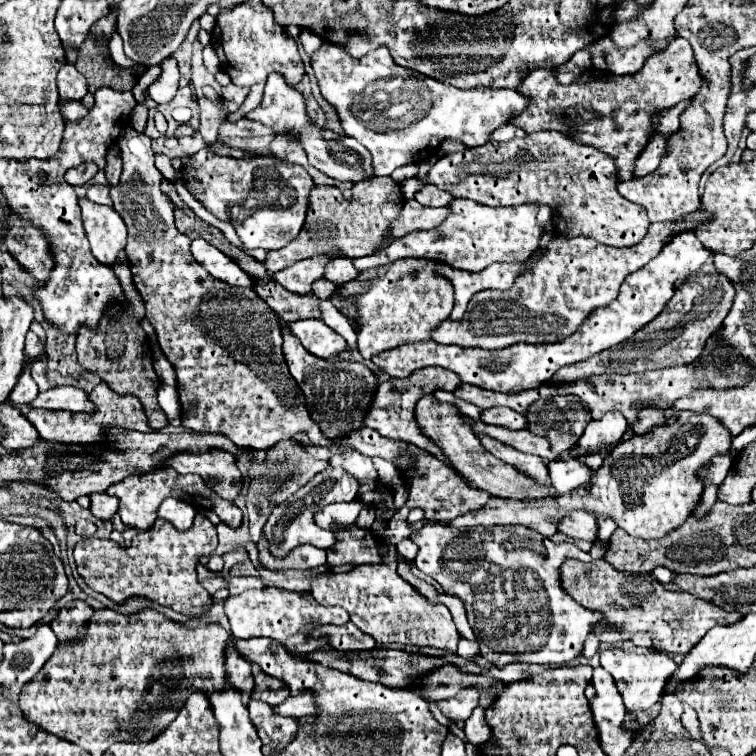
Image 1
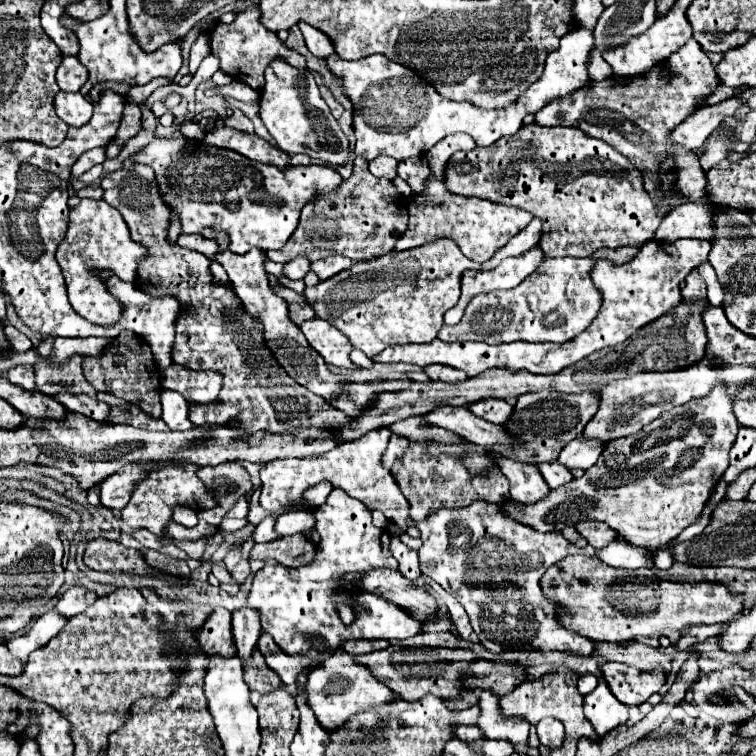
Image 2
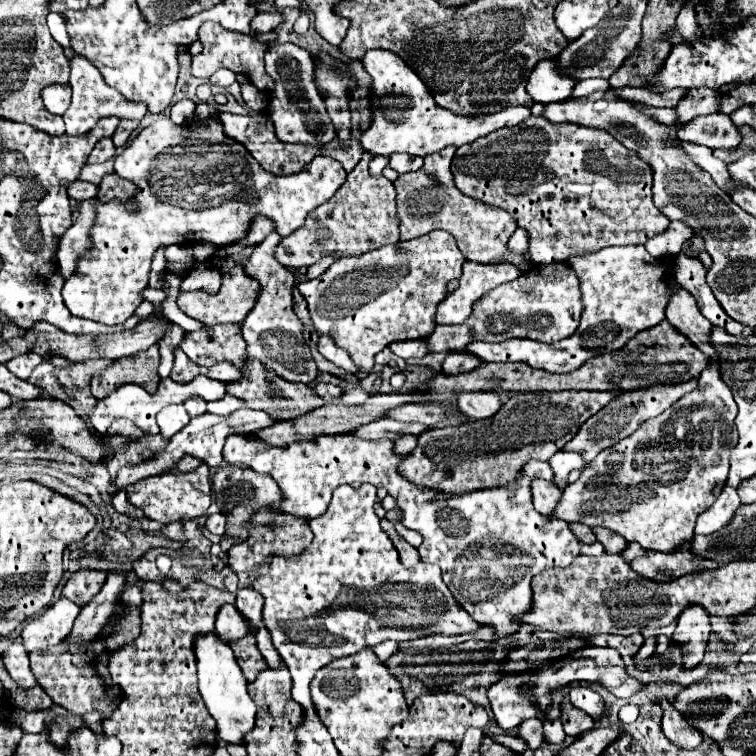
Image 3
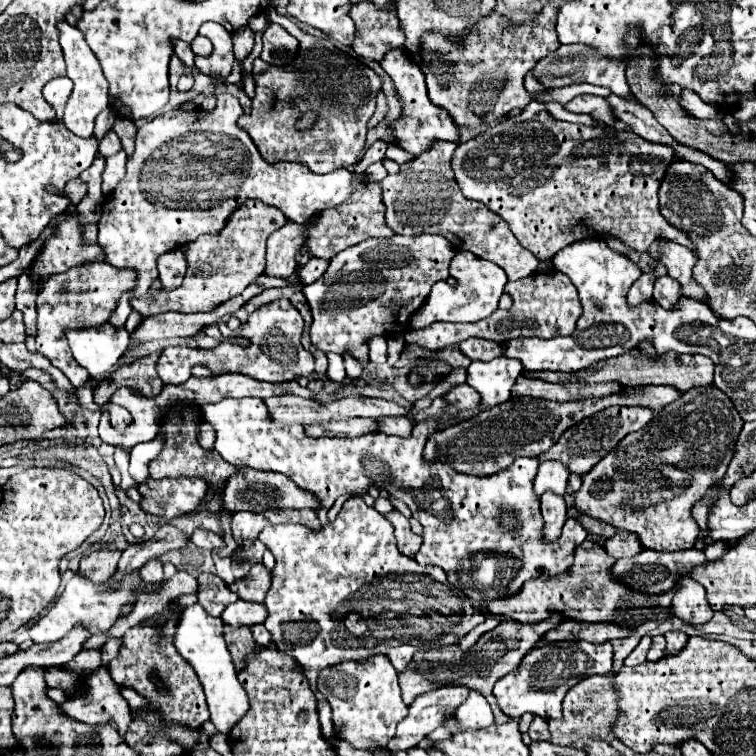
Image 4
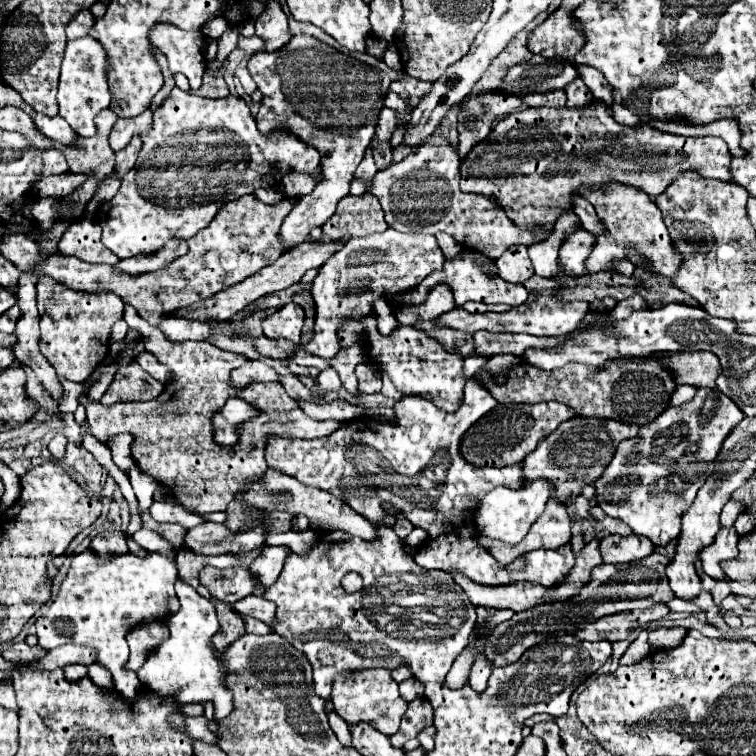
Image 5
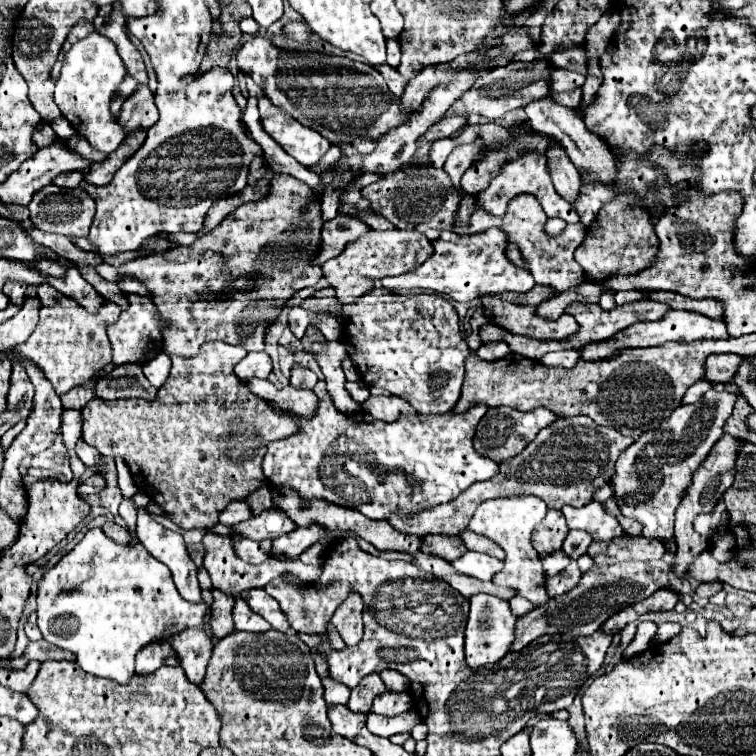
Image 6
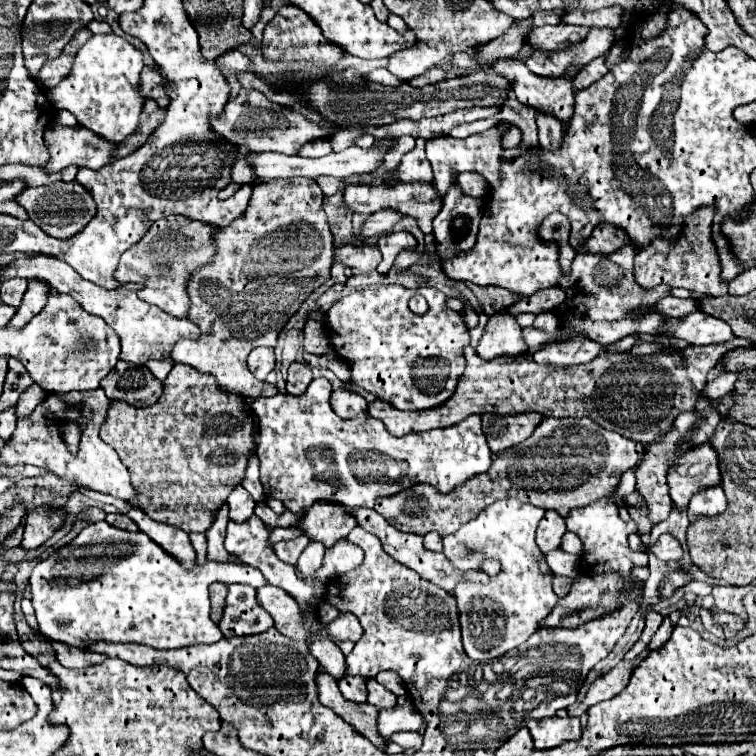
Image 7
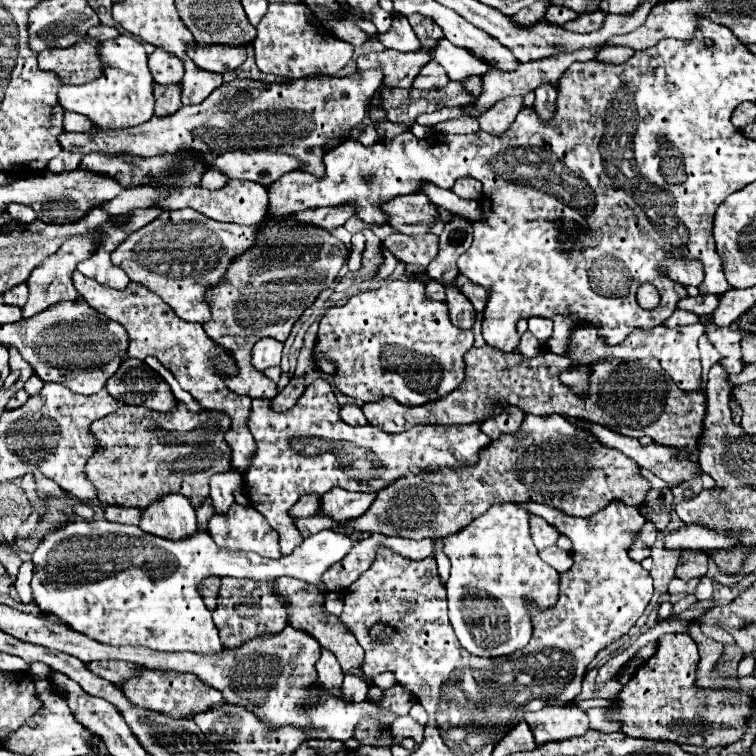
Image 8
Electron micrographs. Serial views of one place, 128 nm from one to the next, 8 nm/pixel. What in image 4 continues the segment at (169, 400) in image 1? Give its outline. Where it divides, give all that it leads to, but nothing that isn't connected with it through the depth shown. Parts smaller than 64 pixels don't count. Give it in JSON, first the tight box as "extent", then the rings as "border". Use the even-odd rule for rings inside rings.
{"extent":[130,438,164,484],"border":[[[154,438],[154,440],[150,440],[150,442],[136,444],[136,446],[130,450],[130,474],[132,474],[132,478],[134,478],[138,484],[146,480],[146,476],[148,476],[148,462],[160,454],[160,450],[162,450],[162,440],[164,440],[164,438]]]}

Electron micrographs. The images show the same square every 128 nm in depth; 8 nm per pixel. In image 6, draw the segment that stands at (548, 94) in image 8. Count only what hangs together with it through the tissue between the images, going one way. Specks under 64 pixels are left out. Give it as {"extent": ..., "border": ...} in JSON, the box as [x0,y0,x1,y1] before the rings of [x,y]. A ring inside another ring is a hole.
{"extent":[548,140,582,202],"border":[[[550,140],[550,150],[548,150],[548,168],[552,172],[552,182],[556,192],[566,200],[566,202],[576,202],[582,186],[582,178],[576,172],[574,164],[566,156],[564,148],[556,142]]]}

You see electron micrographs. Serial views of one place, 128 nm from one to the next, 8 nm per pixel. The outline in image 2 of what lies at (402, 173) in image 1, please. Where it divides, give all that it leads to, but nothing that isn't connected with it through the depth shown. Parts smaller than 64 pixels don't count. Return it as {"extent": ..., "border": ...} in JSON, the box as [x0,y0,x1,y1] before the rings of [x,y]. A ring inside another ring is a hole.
{"extent":[370,158,400,180],"border":[[[378,158],[378,160],[374,160],[374,162],[370,164],[370,172],[376,174],[376,176],[384,176],[384,178],[388,178],[388,180],[394,180],[394,178],[398,176],[398,172],[396,172],[398,164],[400,164],[400,162],[394,160],[394,158]]]}

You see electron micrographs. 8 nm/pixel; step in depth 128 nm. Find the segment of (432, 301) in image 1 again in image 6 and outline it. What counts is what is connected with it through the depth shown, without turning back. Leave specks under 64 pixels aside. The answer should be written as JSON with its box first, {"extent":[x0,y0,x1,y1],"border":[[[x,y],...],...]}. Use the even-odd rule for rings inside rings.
{"extent":[310,230,432,414],"border":[[[388,230],[388,232],[366,232],[356,242],[350,242],[344,252],[328,262],[322,264],[324,278],[334,288],[334,296],[340,304],[352,304],[356,298],[364,296],[374,288],[376,278],[386,276],[400,276],[412,272],[432,252],[432,242],[420,232],[402,232],[402,230]],[[326,342],[326,344],[312,344],[310,352],[314,354],[324,380],[328,384],[328,392],[332,396],[334,406],[344,414],[356,414],[360,412],[360,404],[350,398],[350,394],[344,388],[344,372],[342,372],[342,360],[346,358],[346,348],[342,348],[340,342]]]}

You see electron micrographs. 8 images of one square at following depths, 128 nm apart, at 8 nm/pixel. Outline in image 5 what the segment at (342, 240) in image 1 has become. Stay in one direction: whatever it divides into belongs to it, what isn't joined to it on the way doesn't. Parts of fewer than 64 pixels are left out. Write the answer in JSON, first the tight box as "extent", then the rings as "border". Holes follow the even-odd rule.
{"extent":[322,108,396,244],"border":[[[382,108],[380,120],[378,120],[378,126],[376,126],[376,138],[378,140],[390,140],[394,130],[396,130],[396,112]],[[370,192],[346,196],[338,202],[334,216],[322,226],[322,244],[340,242],[348,236],[368,236],[388,228],[378,198]]]}

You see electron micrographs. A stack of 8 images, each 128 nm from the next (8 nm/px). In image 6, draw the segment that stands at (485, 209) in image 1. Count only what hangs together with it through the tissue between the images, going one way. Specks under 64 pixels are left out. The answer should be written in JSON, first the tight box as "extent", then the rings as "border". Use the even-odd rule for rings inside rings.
{"extent":[362,166,586,292],"border":[[[422,166],[422,168],[400,168],[398,172],[384,174],[382,180],[366,186],[362,190],[364,198],[370,202],[370,206],[378,212],[382,212],[384,218],[388,218],[398,230],[418,230],[426,232],[430,228],[436,230],[452,230],[454,232],[454,212],[458,212],[458,188],[450,184],[450,176],[444,170]],[[532,194],[514,196],[514,200],[510,200],[510,206],[506,208],[504,216],[494,216],[494,214],[486,212],[478,204],[478,198],[476,198],[474,216],[470,216],[468,230],[460,230],[460,234],[472,236],[472,234],[484,232],[486,228],[492,228],[492,226],[502,228],[502,232],[506,232],[508,242],[514,242],[514,244],[520,246],[520,252],[524,254],[526,262],[530,264],[530,274],[534,276],[536,284],[552,286],[558,292],[564,292],[564,290],[570,290],[570,288],[584,282],[584,272],[582,272],[582,266],[574,260],[574,250],[586,238],[586,228],[582,228],[582,224],[568,224],[558,236],[550,236],[544,230],[546,220],[548,220],[548,216],[544,214],[542,206],[538,204],[536,196],[532,196]]]}

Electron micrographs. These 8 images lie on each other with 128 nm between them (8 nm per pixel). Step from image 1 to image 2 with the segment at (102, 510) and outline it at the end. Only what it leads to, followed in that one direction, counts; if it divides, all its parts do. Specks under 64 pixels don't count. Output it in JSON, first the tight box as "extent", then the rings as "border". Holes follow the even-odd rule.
{"extent":[100,464,150,510],"border":[[[126,464],[122,472],[110,476],[100,484],[100,504],[110,510],[122,510],[128,504],[132,488],[138,480],[144,480],[150,472],[144,472],[138,464]]]}

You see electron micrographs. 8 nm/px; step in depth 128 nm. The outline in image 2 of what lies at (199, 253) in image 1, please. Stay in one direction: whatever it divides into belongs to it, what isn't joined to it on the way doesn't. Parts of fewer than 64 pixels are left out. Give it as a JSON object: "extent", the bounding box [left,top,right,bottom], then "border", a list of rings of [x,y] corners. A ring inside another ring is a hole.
{"extent":[178,234,352,404],"border":[[[182,234],[178,238],[178,244],[182,248],[190,248],[190,250],[196,250],[204,256],[208,256],[208,260],[214,260],[218,264],[222,264],[222,268],[226,270],[228,274],[228,282],[230,286],[234,288],[234,292],[242,298],[246,310],[254,316],[258,316],[262,322],[264,322],[264,336],[266,336],[266,344],[268,348],[274,352],[276,360],[280,362],[280,366],[304,388],[308,388],[310,392],[314,392],[316,396],[322,396],[328,404],[334,400],[334,398],[340,398],[346,390],[344,390],[344,384],[352,382],[350,380],[350,374],[346,370],[342,370],[342,376],[334,374],[332,370],[328,370],[326,362],[322,360],[322,356],[318,352],[314,352],[314,348],[310,348],[310,344],[306,342],[306,338],[302,336],[300,328],[288,318],[288,306],[286,302],[276,296],[276,292],[272,290],[272,286],[268,284],[268,278],[266,278],[266,270],[264,270],[264,256],[260,254],[260,250],[252,250],[244,256],[238,256],[230,250],[220,250],[218,248],[218,242],[216,240],[208,240],[200,234]]]}

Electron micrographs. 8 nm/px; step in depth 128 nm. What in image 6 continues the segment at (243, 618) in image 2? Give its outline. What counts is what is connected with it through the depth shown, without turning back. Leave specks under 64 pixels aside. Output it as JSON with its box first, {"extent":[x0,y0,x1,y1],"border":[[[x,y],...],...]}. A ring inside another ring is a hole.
{"extent":[272,526,326,560],"border":[[[308,526],[308,528],[296,528],[290,534],[284,534],[280,538],[272,540],[272,558],[280,558],[280,560],[296,560],[300,556],[300,552],[304,552],[308,546],[312,546],[314,542],[318,542],[320,538],[324,538],[326,532],[322,528]]]}

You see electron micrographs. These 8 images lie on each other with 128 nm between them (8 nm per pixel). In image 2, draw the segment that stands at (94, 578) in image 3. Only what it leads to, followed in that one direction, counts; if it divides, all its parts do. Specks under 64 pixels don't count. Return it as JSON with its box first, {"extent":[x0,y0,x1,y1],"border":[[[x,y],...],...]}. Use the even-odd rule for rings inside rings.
{"extent":[54,586,96,618],"border":[[[74,586],[74,588],[68,588],[60,598],[58,598],[58,604],[54,606],[56,612],[62,612],[62,616],[66,618],[72,618],[76,614],[80,614],[82,610],[86,610],[90,604],[94,604],[96,600],[96,594],[82,588],[82,586]]]}

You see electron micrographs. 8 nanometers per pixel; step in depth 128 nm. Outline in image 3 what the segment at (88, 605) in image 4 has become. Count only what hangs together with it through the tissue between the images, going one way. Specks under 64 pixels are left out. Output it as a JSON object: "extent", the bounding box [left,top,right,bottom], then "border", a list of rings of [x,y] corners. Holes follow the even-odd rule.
{"extent":[22,598,78,652],"border":[[[60,598],[54,602],[42,616],[28,622],[22,628],[22,644],[26,652],[52,648],[58,642],[62,642],[74,624],[74,616],[78,616],[78,606],[74,602],[68,602]]]}

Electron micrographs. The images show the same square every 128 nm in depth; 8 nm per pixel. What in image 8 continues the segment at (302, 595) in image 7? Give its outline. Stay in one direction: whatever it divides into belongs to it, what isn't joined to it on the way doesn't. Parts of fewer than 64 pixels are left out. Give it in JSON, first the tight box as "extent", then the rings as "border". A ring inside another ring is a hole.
{"extent":[208,504,280,558],"border":[[[232,504],[226,516],[212,516],[210,524],[208,524],[208,534],[214,538],[214,542],[220,548],[226,550],[242,550],[242,552],[256,552],[260,556],[266,558],[278,558],[280,556],[280,548],[278,548],[278,532],[274,532],[274,528],[266,526],[266,518],[256,512],[252,506],[244,508],[240,504]]]}

